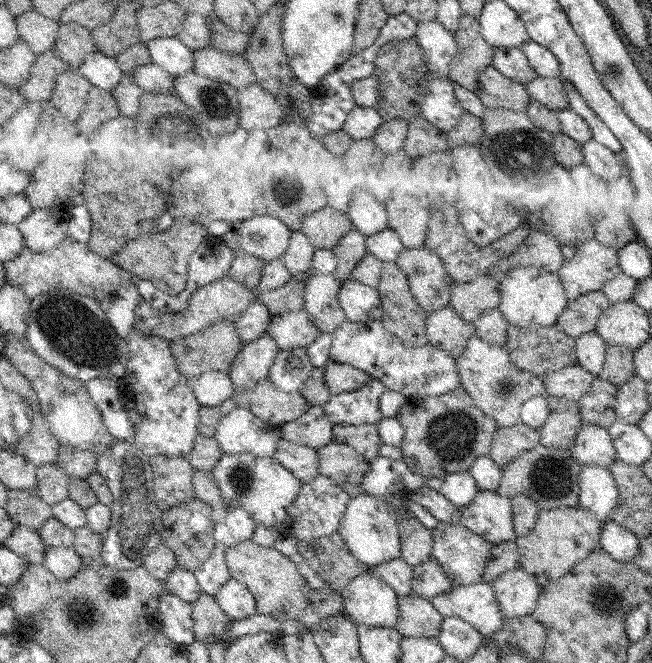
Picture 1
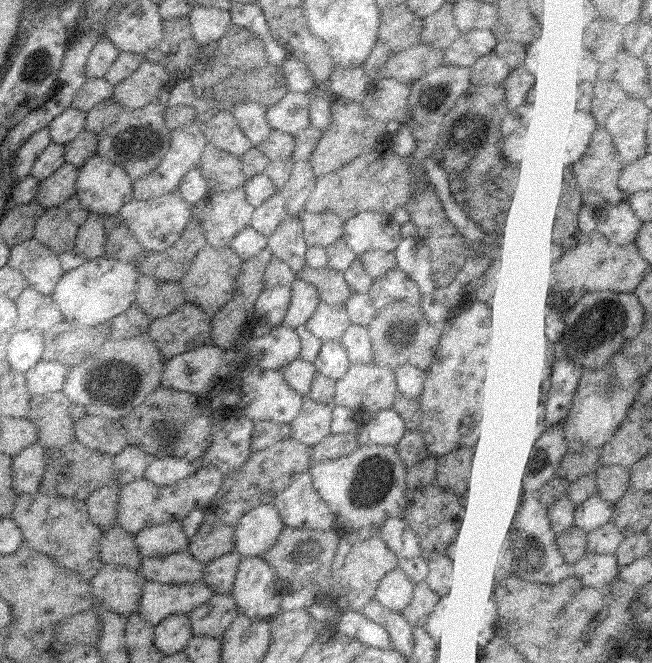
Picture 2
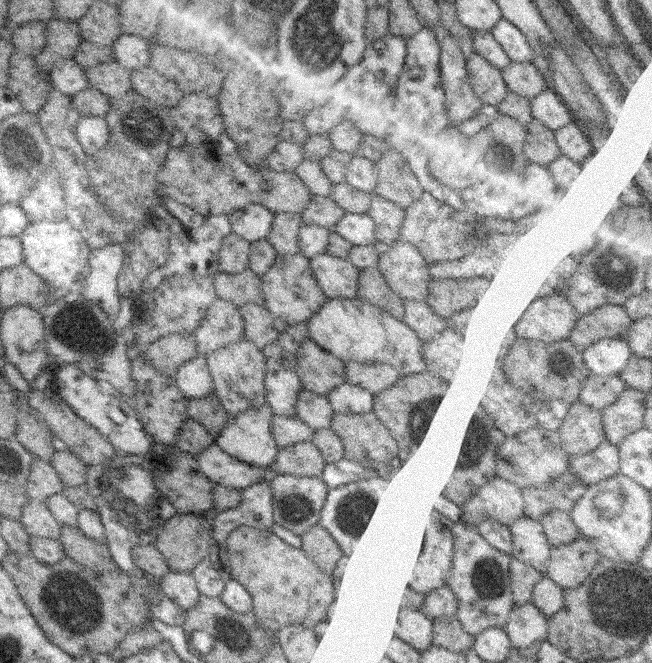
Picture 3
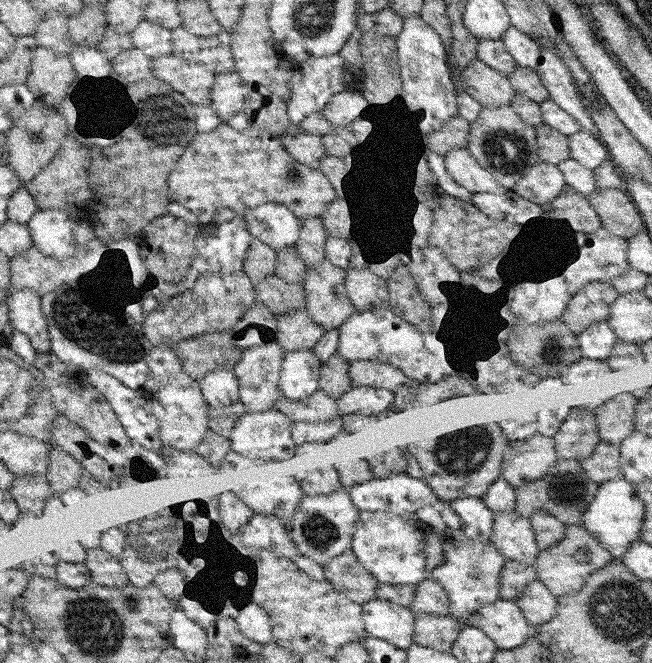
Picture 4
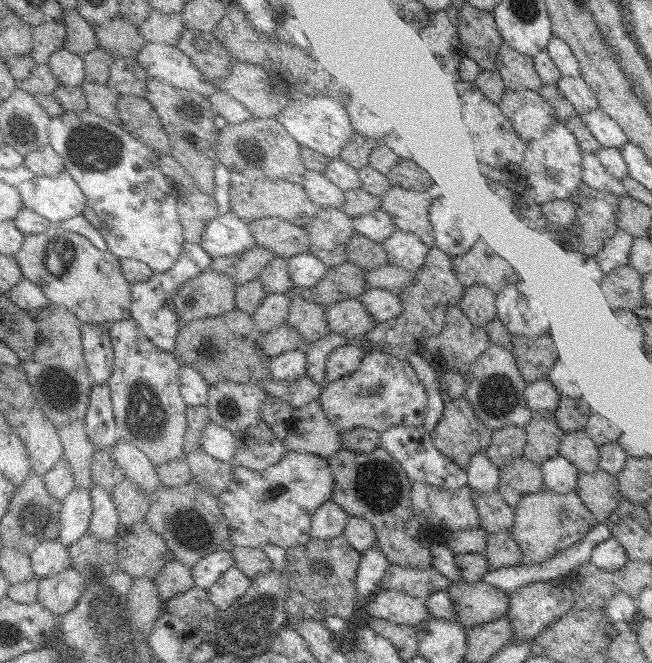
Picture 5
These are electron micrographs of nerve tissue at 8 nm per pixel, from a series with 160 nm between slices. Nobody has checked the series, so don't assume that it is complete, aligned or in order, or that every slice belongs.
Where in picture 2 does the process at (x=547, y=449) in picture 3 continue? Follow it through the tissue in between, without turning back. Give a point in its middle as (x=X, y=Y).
(x=105, y=435)

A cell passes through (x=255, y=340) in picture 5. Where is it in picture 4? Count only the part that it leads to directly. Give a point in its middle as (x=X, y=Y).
(x=216, y=352)

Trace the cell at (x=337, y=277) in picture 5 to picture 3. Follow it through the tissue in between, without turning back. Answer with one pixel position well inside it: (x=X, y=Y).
(x=246, y=288)

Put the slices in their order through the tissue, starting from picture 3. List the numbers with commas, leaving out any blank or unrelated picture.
3, 4, 1, 2, 5

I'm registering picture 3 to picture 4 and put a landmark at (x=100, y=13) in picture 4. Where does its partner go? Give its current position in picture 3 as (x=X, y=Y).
(x=85, y=18)

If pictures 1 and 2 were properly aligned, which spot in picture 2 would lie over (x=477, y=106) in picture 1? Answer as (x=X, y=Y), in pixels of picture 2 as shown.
(x=170, y=103)

